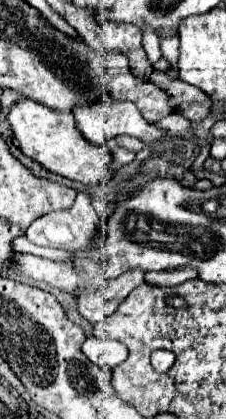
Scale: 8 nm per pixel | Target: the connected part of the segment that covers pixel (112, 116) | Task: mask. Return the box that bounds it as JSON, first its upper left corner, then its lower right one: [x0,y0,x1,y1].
[73,95,167,145]

